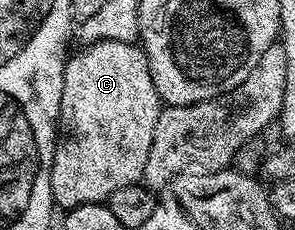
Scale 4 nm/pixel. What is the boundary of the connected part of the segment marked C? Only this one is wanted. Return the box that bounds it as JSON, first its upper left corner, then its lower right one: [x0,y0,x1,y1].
[51,42,163,210]

